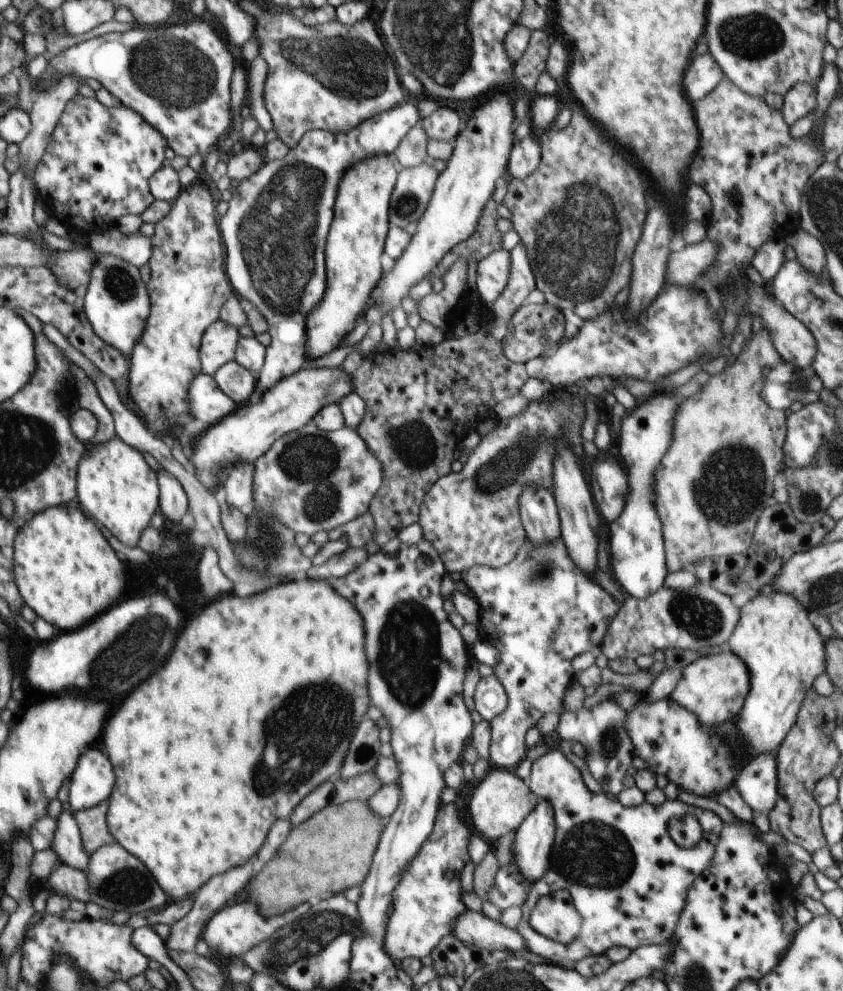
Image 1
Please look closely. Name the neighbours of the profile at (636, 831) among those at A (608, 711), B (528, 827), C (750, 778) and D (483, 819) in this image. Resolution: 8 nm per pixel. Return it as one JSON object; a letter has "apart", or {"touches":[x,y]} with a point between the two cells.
{"A":{"touches":[609,793]},"B":{"touches":[554,837]},"C":"apart","D":{"touches":[532,791]}}

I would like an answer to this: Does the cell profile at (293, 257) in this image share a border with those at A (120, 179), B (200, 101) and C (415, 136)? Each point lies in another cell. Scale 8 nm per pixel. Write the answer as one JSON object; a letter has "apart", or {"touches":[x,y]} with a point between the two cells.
{"A":"apart","B":"apart","C":{"touches":[406,133]}}

